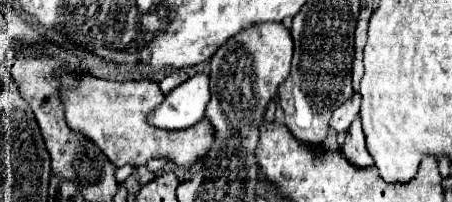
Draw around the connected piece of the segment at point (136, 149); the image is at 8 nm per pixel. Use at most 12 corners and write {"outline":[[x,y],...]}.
{"outline":[[61,73],[69,127],[115,167],[167,157],[187,167],[213,143],[207,119],[147,123],[151,81]]}

